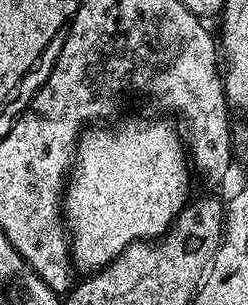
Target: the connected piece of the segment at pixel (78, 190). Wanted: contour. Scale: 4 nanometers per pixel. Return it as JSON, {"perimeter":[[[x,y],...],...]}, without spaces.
{"perimeter":[[[125,120],[122,124],[89,126],[78,135],[75,159],[65,181],[61,211],[71,241],[74,265],[82,273],[92,274],[137,240],[152,241],[162,236],[190,199],[191,161],[182,133],[165,120]]]}

